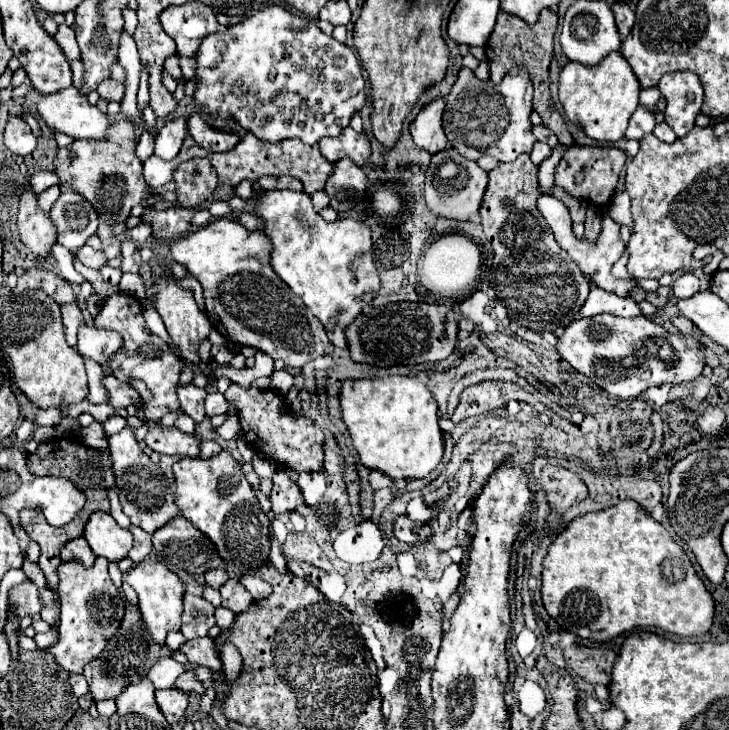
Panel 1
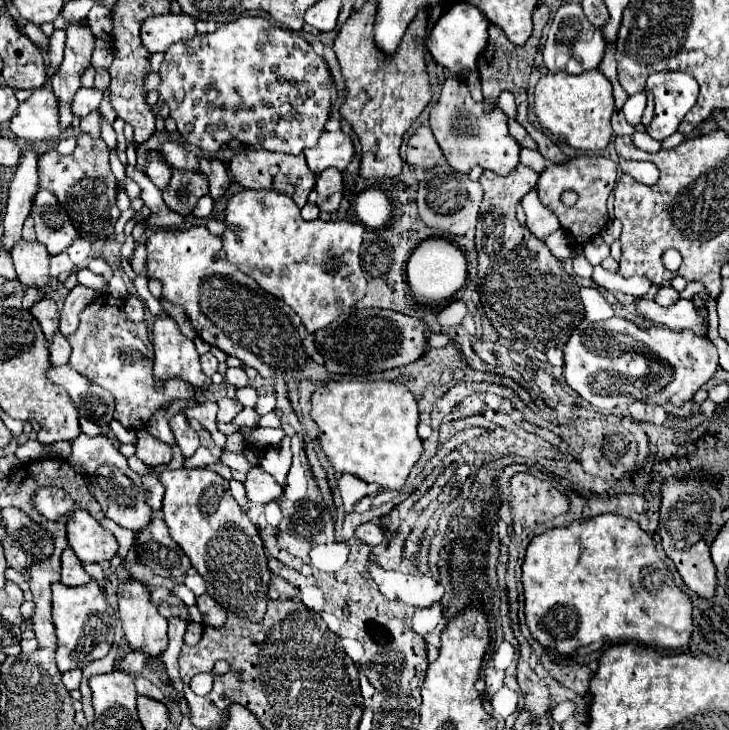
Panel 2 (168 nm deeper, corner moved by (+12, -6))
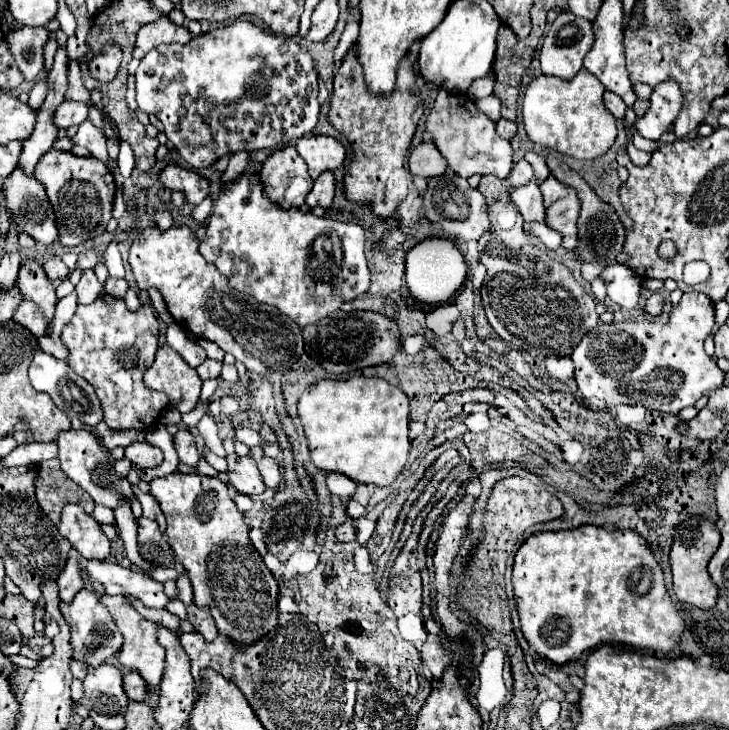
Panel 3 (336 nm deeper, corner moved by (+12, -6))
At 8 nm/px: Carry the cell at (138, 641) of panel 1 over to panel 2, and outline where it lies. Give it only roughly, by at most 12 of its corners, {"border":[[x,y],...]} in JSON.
{"border":[[136,652],[126,654],[120,664],[122,670],[138,676],[146,654]]}

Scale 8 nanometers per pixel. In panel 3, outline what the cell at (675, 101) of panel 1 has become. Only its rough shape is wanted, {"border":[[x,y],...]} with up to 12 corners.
{"border":[[660,82],[648,112],[636,120],[640,136],[658,140],[672,128],[684,92]]}

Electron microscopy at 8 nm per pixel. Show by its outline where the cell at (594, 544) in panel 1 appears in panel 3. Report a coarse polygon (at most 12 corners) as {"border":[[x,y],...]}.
{"border":[[634,530],[536,532],[512,584],[554,664],[684,632]]}

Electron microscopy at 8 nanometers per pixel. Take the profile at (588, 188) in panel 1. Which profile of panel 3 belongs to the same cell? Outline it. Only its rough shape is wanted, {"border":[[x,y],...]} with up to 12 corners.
{"border":[[552,174],[540,184],[546,226],[578,246],[580,200]]}

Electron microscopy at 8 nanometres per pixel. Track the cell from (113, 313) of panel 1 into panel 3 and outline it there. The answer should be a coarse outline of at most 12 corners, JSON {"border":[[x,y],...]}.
{"border":[[102,296],[62,330],[68,366],[112,430],[152,428],[170,398],[142,376],[150,306]]}

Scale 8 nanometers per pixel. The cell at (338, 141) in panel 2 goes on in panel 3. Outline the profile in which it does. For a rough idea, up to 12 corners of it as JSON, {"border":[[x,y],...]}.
{"border":[[332,136],[300,138],[296,150],[316,180],[344,164],[346,148]]}

